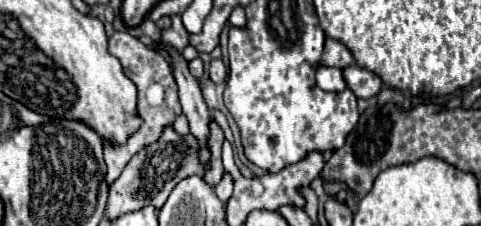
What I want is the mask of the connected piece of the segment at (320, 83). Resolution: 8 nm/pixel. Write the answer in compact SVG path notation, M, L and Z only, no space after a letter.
M321 65L321 67L317 69L315 81L317 81L317 87L321 87L323 91L345 91L345 89L347 89L341 71L339 71L339 69L325 67L325 65Z

